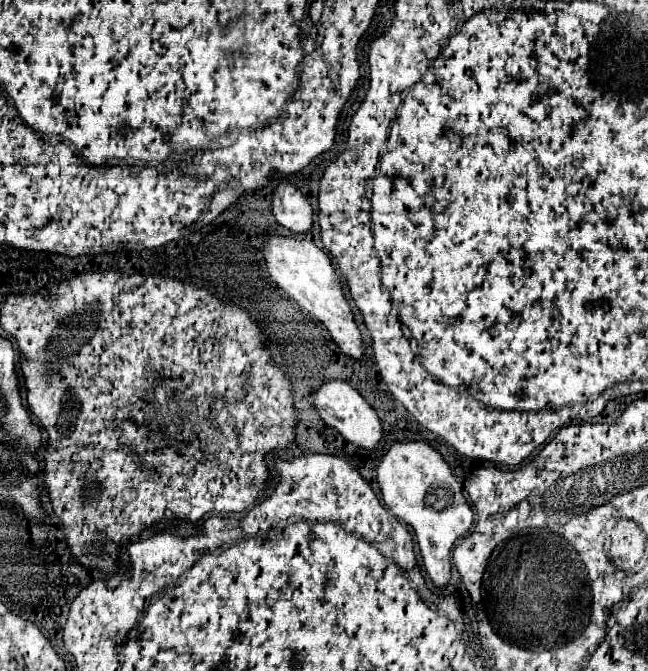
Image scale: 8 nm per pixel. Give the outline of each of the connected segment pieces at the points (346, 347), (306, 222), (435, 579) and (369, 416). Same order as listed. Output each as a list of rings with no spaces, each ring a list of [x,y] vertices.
[[[268,236],[266,246],[264,246],[264,258],[266,258],[266,268],[272,280],[288,292],[304,312],[312,314],[316,320],[320,320],[336,346],[342,350],[344,356],[352,360],[360,360],[364,356],[364,342],[362,334],[356,326],[352,308],[344,296],[340,278],[324,250],[320,250],[312,240],[296,240],[296,238],[282,238],[282,236]]]
[[[280,182],[272,194],[272,214],[280,226],[294,234],[308,234],[314,224],[310,202],[290,182]]]
[[[426,442],[394,444],[388,450],[388,456],[382,456],[378,466],[378,484],[386,508],[414,530],[428,578],[438,590],[444,590],[450,582],[452,570],[450,552],[456,540],[470,530],[474,518],[474,512],[470,510],[452,470]]]
[[[330,380],[326,382],[318,392],[316,392],[316,398],[314,398],[314,406],[316,410],[320,412],[322,420],[336,428],[344,440],[348,440],[350,444],[358,446],[358,448],[364,448],[364,450],[374,450],[376,444],[380,442],[382,438],[382,422],[378,418],[378,414],[374,412],[374,408],[360,396],[358,390],[354,390],[350,384],[346,384],[344,380]]]

